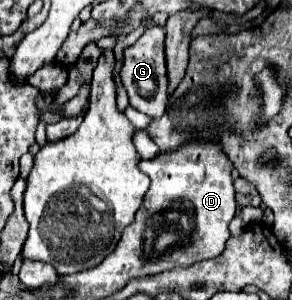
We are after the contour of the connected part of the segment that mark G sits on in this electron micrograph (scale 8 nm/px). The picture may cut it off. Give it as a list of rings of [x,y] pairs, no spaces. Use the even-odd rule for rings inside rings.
[[[148,26],[144,34],[128,48],[124,48],[124,60],[120,68],[120,82],[124,84],[130,106],[138,112],[150,114],[152,118],[160,118],[166,110],[168,102],[168,76],[166,76],[166,60],[164,60],[164,36],[166,32],[160,26]]]

